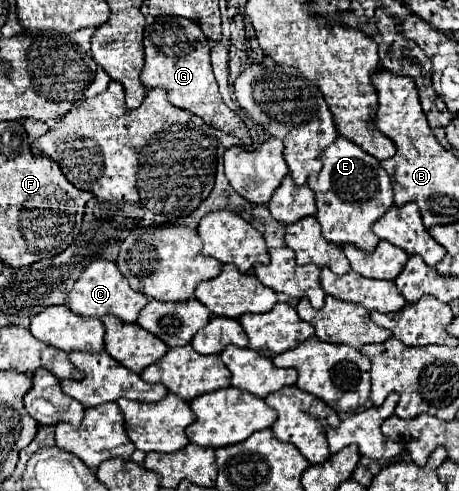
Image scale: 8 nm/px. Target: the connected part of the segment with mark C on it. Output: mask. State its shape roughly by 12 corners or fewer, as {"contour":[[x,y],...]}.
{"contour":[[112,261],[84,267],[68,295],[82,317],[134,323],[148,303]]}

